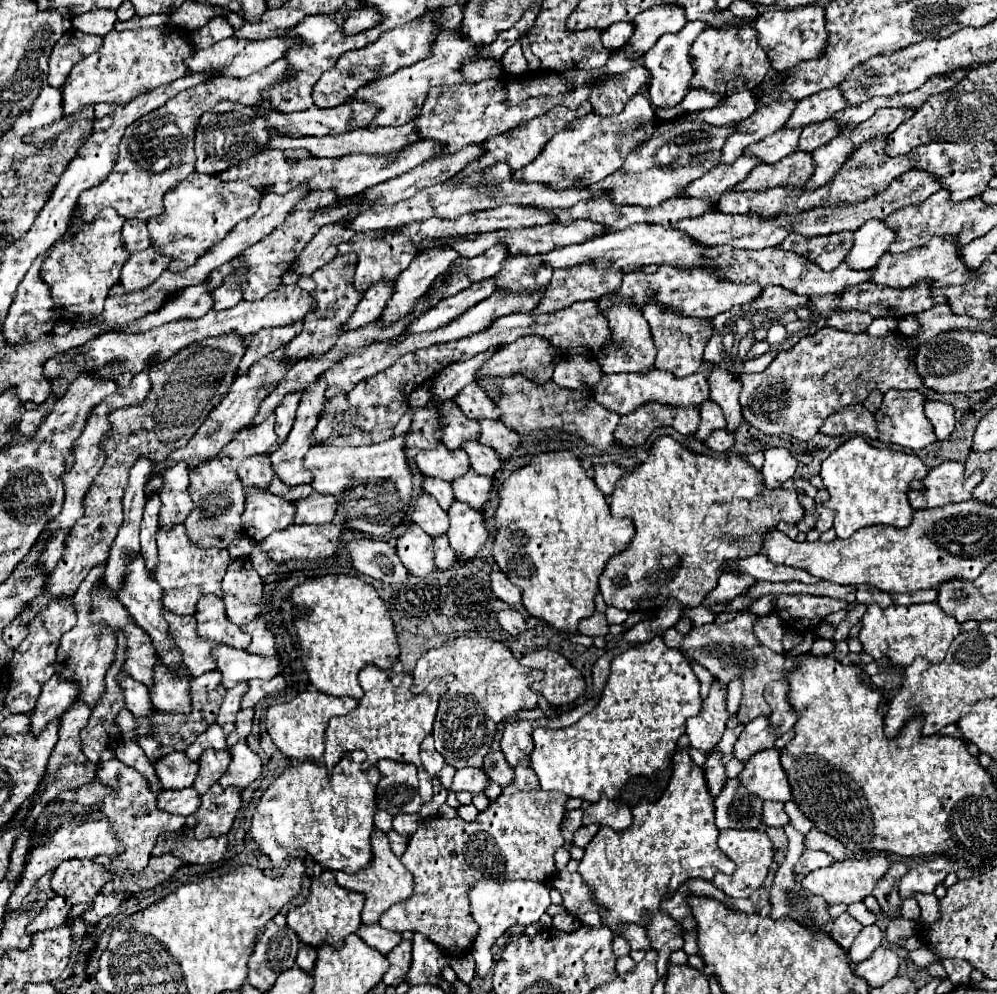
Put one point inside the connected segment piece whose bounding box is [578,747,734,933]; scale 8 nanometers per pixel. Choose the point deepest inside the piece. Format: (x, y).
(674, 839)

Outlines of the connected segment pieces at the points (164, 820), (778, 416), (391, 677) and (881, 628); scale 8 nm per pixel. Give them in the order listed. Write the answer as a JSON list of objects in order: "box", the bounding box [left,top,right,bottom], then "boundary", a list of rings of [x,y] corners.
[{"box":[92,759,186,873],"boundary":[[[110,759],[110,761],[100,763],[98,765],[98,771],[96,771],[96,777],[100,777],[102,785],[114,789],[114,795],[104,799],[104,805],[102,805],[100,811],[102,811],[104,817],[108,817],[110,827],[116,833],[116,839],[126,849],[116,859],[114,857],[106,857],[106,855],[102,857],[100,855],[100,857],[94,857],[92,861],[98,861],[98,863],[106,865],[106,869],[118,871],[118,873],[124,873],[124,871],[140,871],[140,869],[144,869],[148,865],[148,855],[152,853],[152,849],[156,845],[158,835],[162,835],[164,831],[176,831],[176,829],[184,827],[186,817],[158,811],[156,809],[156,795],[150,789],[148,781],[144,781],[144,777],[140,777],[140,773],[136,769],[120,763],[118,759]]]},{"box":[738,329,924,441],"boundary":[[[820,329],[814,335],[802,337],[792,349],[778,353],[776,359],[762,373],[746,373],[738,375],[742,383],[740,405],[744,419],[760,429],[766,435],[790,435],[798,441],[810,441],[818,427],[824,423],[828,415],[838,411],[840,407],[852,403],[864,403],[870,391],[880,389],[886,393],[890,387],[894,389],[920,389],[924,379],[918,375],[914,363],[916,345],[904,339],[900,333],[888,333],[884,337],[872,337],[868,333],[844,333],[836,329]]]},{"box":[324,665,438,769],"boundary":[[[366,665],[360,671],[360,685],[364,689],[364,697],[358,701],[358,707],[344,715],[332,717],[326,729],[326,751],[324,751],[324,765],[332,769],[336,761],[354,749],[366,751],[366,761],[362,769],[376,765],[378,759],[394,759],[402,763],[420,763],[420,743],[432,731],[432,723],[438,709],[438,693],[412,693],[412,677],[408,673],[394,673],[392,669],[378,669],[374,665]]]},{"box":[860,603,960,665],"boundary":[[[922,603],[922,605],[890,605],[886,609],[878,605],[870,605],[868,611],[862,617],[862,629],[860,629],[860,643],[864,647],[864,653],[872,655],[874,659],[880,659],[882,655],[888,655],[894,665],[910,665],[916,657],[924,657],[932,663],[940,663],[946,657],[946,651],[954,637],[960,633],[960,623],[946,615],[938,603]]]}]

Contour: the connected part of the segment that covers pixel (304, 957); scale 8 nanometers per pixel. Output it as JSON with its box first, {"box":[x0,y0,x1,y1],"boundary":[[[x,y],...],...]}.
{"box":[296,945,316,971],"boundary":[[[304,945],[300,951],[298,951],[298,957],[296,957],[296,965],[304,971],[312,971],[312,965],[316,961],[316,949],[312,949],[312,945]]]}

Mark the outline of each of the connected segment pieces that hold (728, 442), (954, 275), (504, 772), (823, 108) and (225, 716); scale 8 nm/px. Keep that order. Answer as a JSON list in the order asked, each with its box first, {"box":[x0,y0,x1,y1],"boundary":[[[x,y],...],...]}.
[{"box":[704,429,734,453],"boundary":[[[718,429],[718,431],[714,431],[714,433],[710,433],[710,437],[704,441],[710,449],[714,449],[714,451],[718,451],[718,453],[722,453],[722,451],[728,451],[732,445],[734,445],[734,435],[730,433],[730,431],[726,431],[726,429]]]},{"box":[872,237,978,289],"boundary":[[[932,237],[926,245],[914,247],[906,253],[890,253],[888,251],[888,253],[884,253],[884,257],[880,257],[872,281],[894,287],[894,289],[904,289],[904,287],[914,285],[916,281],[922,281],[922,279],[936,281],[936,285],[940,285],[940,287],[966,283],[972,277],[976,277],[978,271],[968,269],[960,251],[962,251],[962,245],[954,237]]]},{"box":[484,737,512,787],"boundary":[[[498,737],[492,741],[492,747],[490,747],[490,753],[484,757],[484,767],[486,775],[496,781],[500,787],[506,787],[512,783],[512,769],[508,767],[500,747],[498,747]]]},{"box":[788,85,848,127],"boundary":[[[834,85],[830,89],[824,89],[800,101],[792,117],[788,119],[788,127],[804,127],[816,121],[824,121],[832,117],[832,113],[838,113],[840,109],[844,109],[846,105],[848,101],[844,101],[844,93],[840,91],[840,85]]]},{"box":[216,683,248,725],"boundary":[[[240,683],[240,685],[232,687],[232,689],[226,693],[226,697],[224,697],[222,705],[220,705],[218,717],[216,717],[216,723],[218,723],[218,725],[234,723],[234,717],[236,717],[238,709],[240,709],[240,699],[242,699],[242,695],[244,695],[246,691],[248,691],[248,685]]]}]

